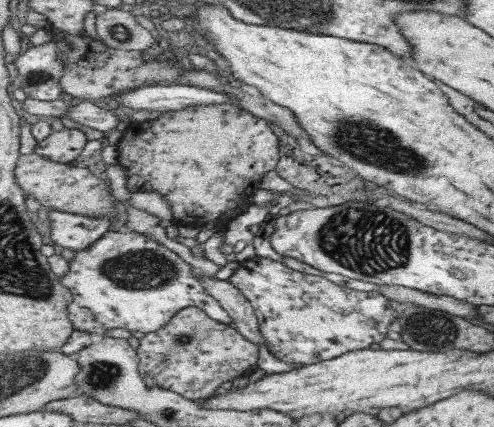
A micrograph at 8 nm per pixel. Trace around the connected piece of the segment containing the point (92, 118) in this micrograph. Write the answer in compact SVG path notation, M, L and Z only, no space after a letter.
M87 100L70 107L66 117L84 126L90 126L91 129L103 132L111 131L120 124L120 118L114 112L99 108Z

